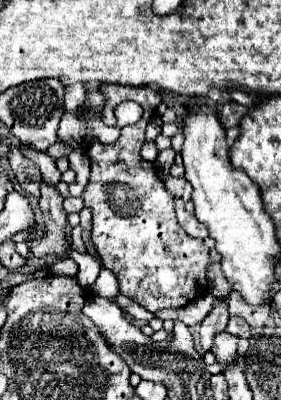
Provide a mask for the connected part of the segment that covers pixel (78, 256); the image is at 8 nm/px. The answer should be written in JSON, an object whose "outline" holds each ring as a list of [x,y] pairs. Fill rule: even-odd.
{"outline":[[[71,245],[69,251],[71,251],[69,257],[79,265],[79,273],[77,273],[75,279],[77,279],[79,285],[87,287],[87,291],[89,291],[89,289],[93,287],[93,283],[95,283],[99,271],[101,271],[101,265],[99,265],[89,253],[79,253],[79,251],[75,251],[73,245]]]}

